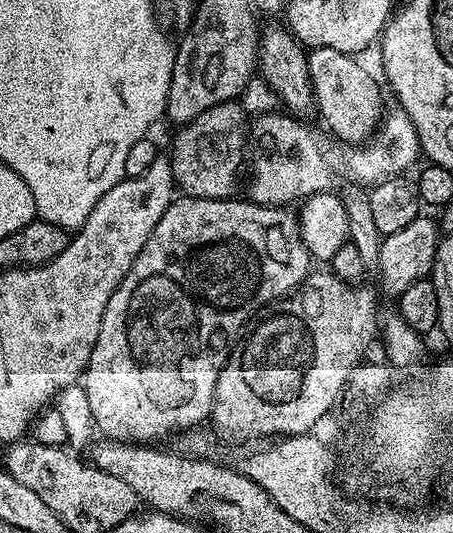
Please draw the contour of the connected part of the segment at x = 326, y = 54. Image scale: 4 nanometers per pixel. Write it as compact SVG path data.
M314 46L308 51L309 80L313 85L316 113L321 113L325 126L345 144L361 144L381 125L383 105L377 82L357 63L351 54L335 52L335 48Z

